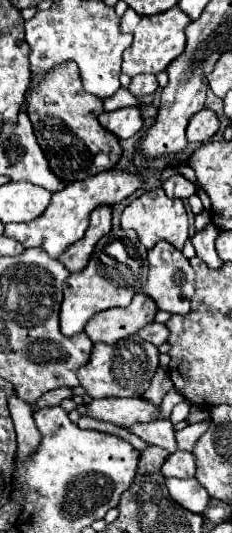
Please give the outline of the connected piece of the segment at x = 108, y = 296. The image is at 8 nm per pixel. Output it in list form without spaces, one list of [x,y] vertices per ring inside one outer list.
[[[91,258],[87,268],[77,274],[69,274],[65,280],[65,290],[63,290],[63,304],[61,304],[61,314],[59,314],[59,326],[65,336],[73,336],[77,332],[83,332],[85,324],[89,318],[97,312],[115,308],[115,306],[127,306],[135,294],[133,286],[119,286],[111,278],[107,278],[101,270],[101,264],[97,258]]]

